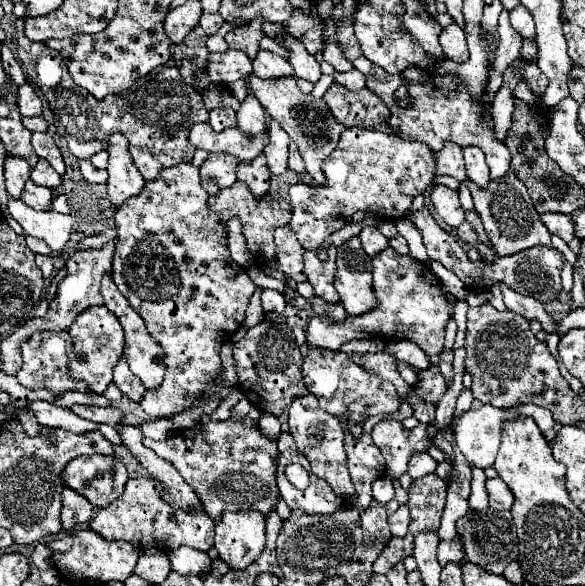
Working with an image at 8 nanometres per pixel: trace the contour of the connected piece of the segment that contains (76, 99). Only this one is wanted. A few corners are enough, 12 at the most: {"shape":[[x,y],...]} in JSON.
{"shape":[[45,43],[19,59],[69,151],[89,159],[129,139],[145,181],[191,163],[187,133],[207,121],[177,67],[125,95],[91,97]]}

